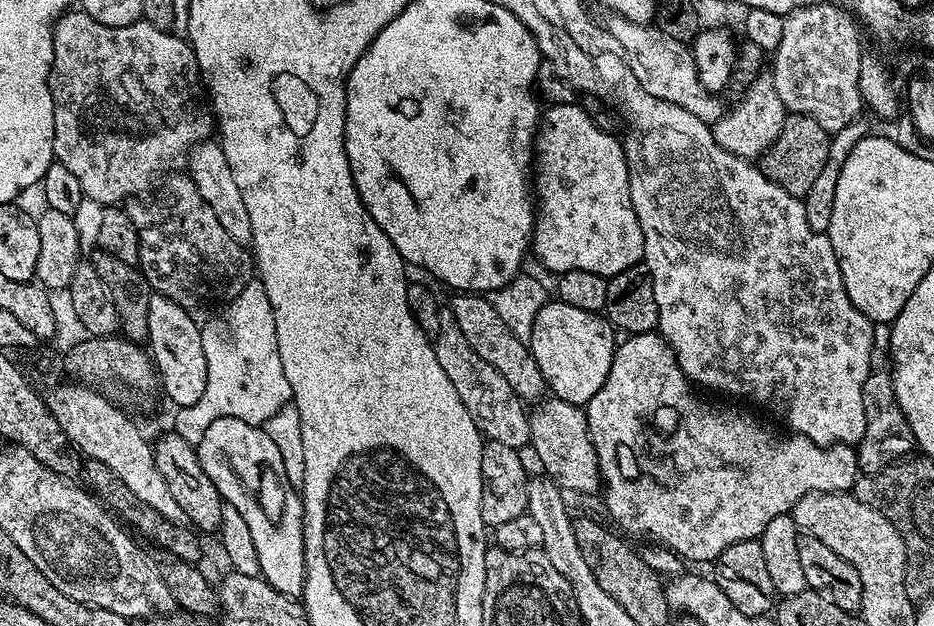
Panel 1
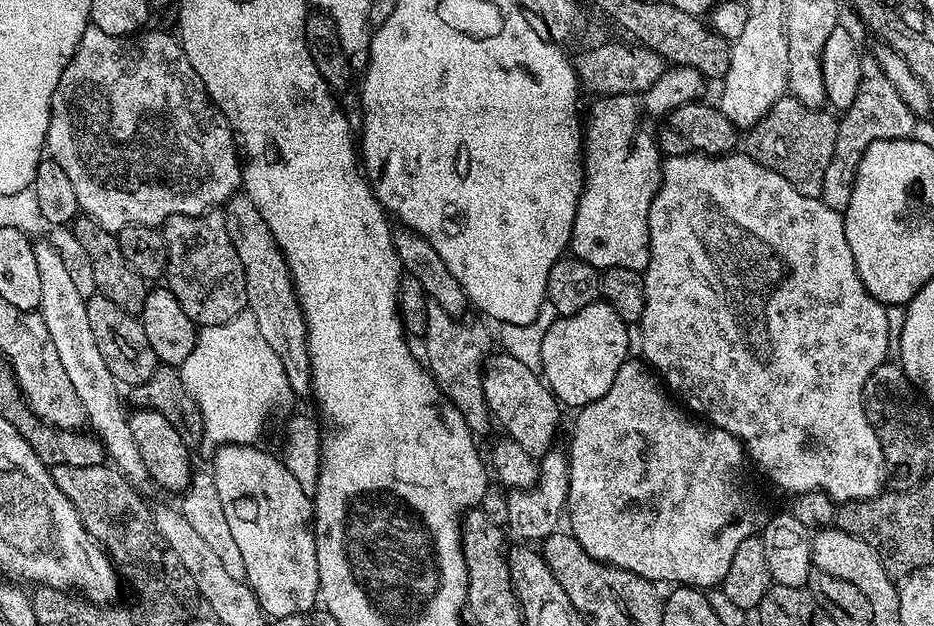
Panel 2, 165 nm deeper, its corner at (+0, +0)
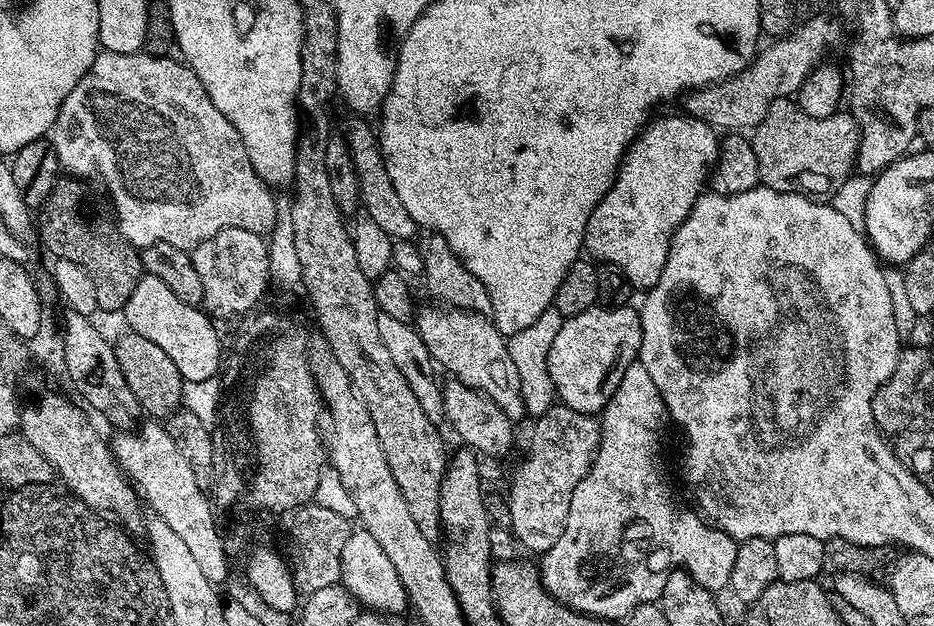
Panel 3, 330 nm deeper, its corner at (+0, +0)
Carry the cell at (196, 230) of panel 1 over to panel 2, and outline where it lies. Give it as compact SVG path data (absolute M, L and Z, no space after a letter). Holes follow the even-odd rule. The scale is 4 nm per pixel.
M209 210L202 216L175 216L163 224L162 233L168 254L166 286L178 298L178 306L186 310L186 318L205 328L230 322L230 318L247 309L242 262L234 254L219 211Z

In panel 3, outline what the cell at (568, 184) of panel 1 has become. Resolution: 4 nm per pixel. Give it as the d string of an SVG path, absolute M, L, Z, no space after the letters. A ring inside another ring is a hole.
M687 114L679 115L657 115L641 128L639 136L624 155L610 190L606 190L602 202L594 206L590 222L586 222L584 248L587 255L600 264L613 264L624 269L628 281L636 290L650 289L656 285L658 278L662 278L662 270L670 254L670 242L678 226L690 214L696 199L705 191L710 166L715 164L716 155L720 153L720 140L712 137L715 136L714 130L709 124Z

